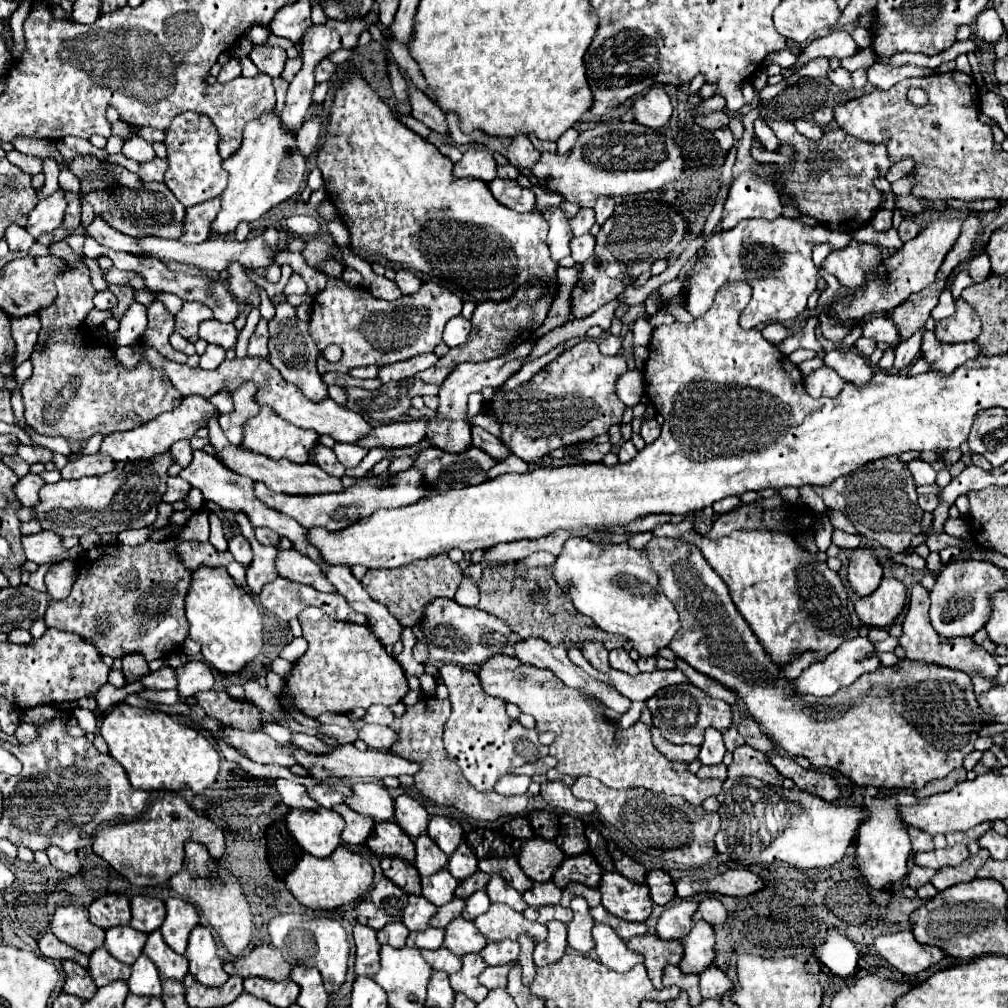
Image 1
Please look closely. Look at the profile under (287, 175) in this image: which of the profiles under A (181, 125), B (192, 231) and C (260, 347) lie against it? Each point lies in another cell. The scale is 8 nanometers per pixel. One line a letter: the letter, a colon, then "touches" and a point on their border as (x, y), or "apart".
A: touches (227, 177)
B: touches (216, 216)
C: apart

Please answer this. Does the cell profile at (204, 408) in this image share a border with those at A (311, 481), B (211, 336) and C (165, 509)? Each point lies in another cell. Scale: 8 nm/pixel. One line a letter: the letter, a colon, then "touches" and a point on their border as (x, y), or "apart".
A: touches (210, 418)
B: apart
C: apart

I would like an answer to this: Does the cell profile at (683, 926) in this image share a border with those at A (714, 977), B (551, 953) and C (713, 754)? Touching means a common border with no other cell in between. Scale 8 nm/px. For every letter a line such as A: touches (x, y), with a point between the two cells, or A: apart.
A: apart
B: apart
C: apart

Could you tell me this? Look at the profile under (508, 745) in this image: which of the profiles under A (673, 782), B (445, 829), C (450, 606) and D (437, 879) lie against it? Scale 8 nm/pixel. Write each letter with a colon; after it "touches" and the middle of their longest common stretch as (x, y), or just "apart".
A: touches (484, 688)
B: apart
C: touches (457, 664)
D: apart

